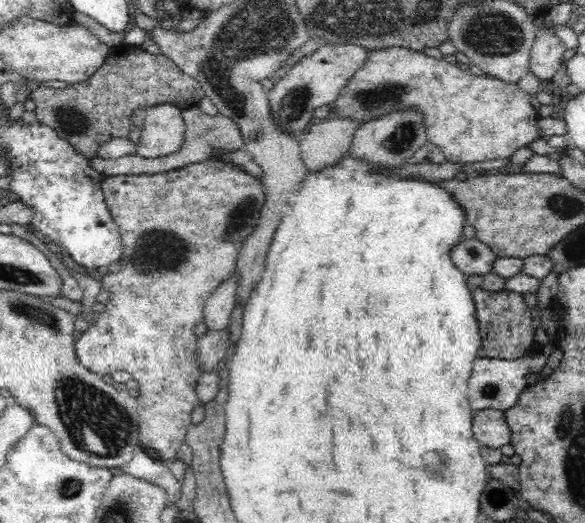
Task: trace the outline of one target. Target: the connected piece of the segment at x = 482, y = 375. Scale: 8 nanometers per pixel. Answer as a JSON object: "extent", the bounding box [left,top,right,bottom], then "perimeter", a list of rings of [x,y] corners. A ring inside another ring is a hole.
{"extent":[468,351,547,412],"perimeter":[[[529,351],[514,360],[475,359],[473,361],[471,379],[468,379],[468,396],[471,409],[479,411],[489,408],[503,412],[509,407],[513,407],[517,403],[519,395],[528,385],[525,377],[529,373],[535,373],[535,371],[541,372],[545,367],[547,358],[542,351]]]}

